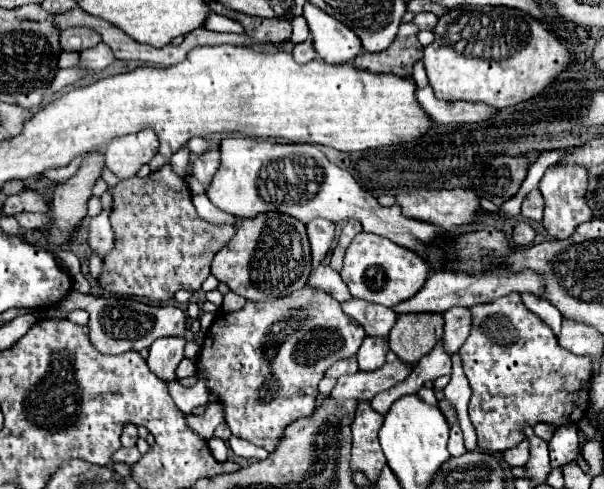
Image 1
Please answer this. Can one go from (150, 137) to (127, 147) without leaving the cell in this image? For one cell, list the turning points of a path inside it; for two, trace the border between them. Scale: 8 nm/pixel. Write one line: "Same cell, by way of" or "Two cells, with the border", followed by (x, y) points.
Same cell, by way of (147, 140)

